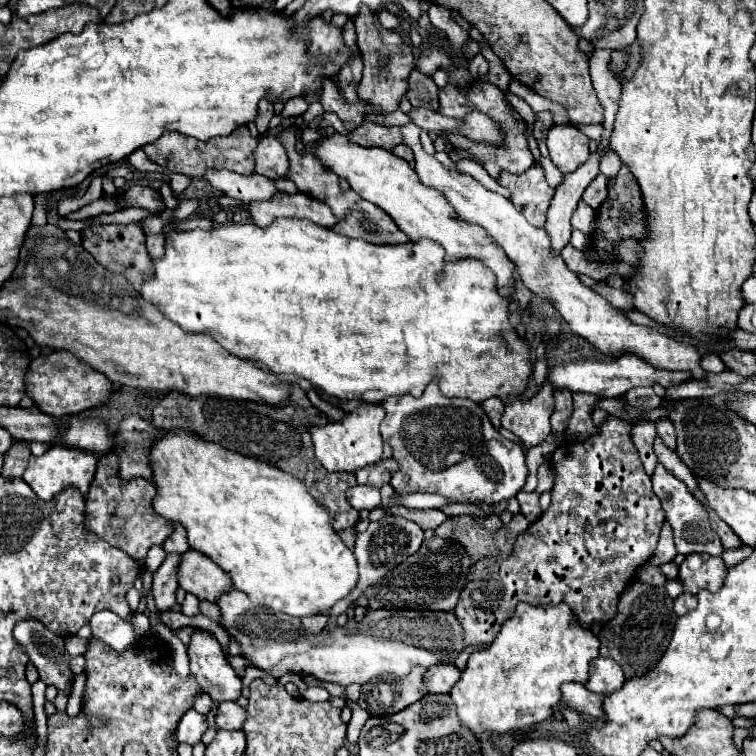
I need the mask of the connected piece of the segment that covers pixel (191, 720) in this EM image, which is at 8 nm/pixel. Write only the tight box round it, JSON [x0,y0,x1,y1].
[176,710,208,746]

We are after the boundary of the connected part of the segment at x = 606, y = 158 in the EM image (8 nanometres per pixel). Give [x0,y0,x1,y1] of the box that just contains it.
[599,147,620,182]

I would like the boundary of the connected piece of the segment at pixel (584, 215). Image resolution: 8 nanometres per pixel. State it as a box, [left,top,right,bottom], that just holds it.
[571,200,596,235]

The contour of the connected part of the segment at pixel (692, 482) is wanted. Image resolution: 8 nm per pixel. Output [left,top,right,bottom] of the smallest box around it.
[654,438,704,502]

